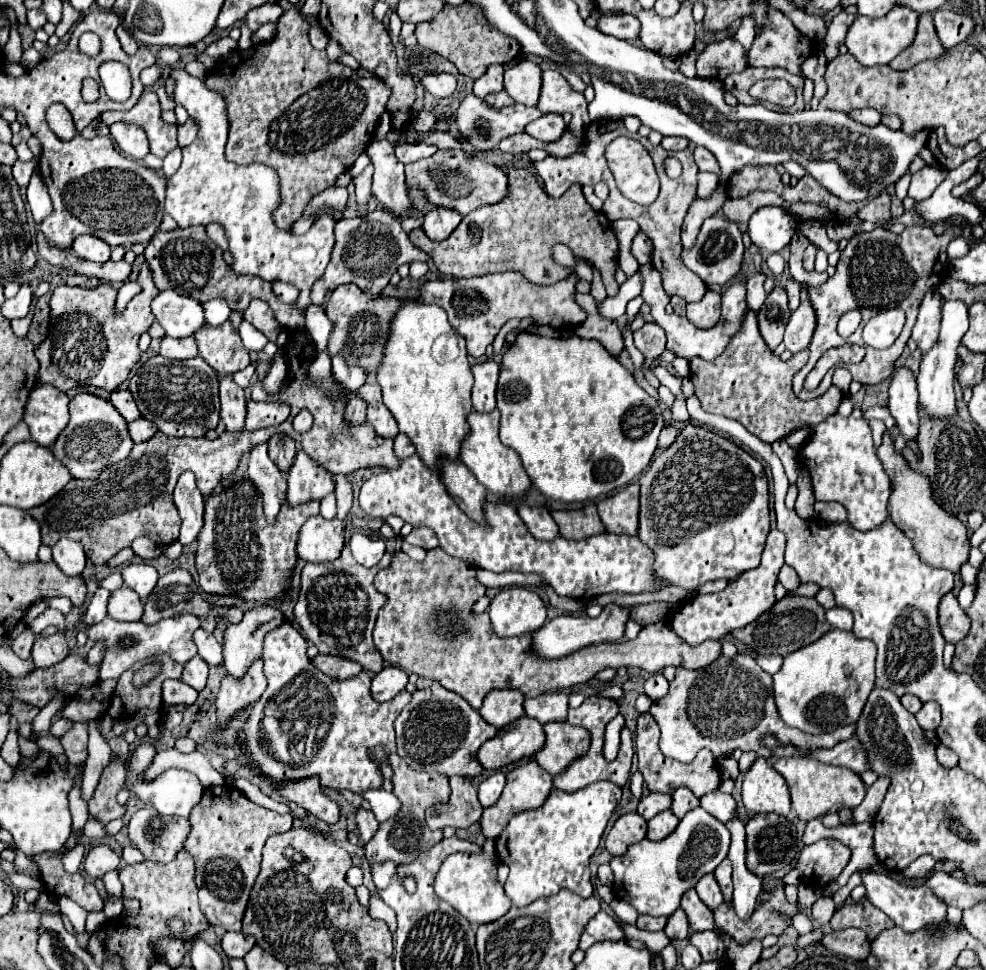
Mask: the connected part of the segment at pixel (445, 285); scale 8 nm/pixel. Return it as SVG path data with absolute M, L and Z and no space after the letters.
M506 272L506 274L488 274L488 276L474 276L474 278L442 278L442 280L428 280L422 284L422 296L416 298L420 304L438 304L448 312L448 320L458 334L466 338L468 354L472 358L480 358L486 352L486 346L494 342L502 324L510 318L528 318L532 316L536 324L554 326L556 328L576 328L586 320L586 312L574 302L574 286L578 276L568 276L566 280L556 282L554 286L538 286L528 282L520 272Z

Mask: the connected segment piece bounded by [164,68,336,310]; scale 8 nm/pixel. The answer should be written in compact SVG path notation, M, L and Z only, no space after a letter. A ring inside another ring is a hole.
M172 68L168 74L174 80L174 100L186 110L194 110L194 116L200 124L200 134L191 145L182 148L181 166L170 176L166 186L164 204L165 213L170 214L180 228L188 226L206 226L216 222L224 228L228 238L228 252L234 258L234 274L252 274L264 280L282 280L300 290L298 310L306 310L310 300L312 284L324 274L326 264L330 262L334 246L334 218L330 212L320 214L320 220L312 224L304 236L292 236L282 232L270 218L272 208L276 208L278 180L272 168L262 164L246 166L246 176L242 168L232 164L224 156L226 136L228 136L228 116L224 98L218 92L206 88L200 78L190 76L184 68Z

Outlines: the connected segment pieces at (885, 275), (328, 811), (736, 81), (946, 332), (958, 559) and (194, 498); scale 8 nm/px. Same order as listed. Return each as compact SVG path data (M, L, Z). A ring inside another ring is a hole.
M950 226L946 228L944 234L936 236L932 228L906 228L902 234L892 234L888 230L882 230L882 228L876 228L872 232L860 232L860 234L854 234L848 242L848 246L844 248L844 252L840 254L840 262L836 266L836 274L822 286L816 286L816 288L810 288L810 300L812 300L812 306L816 308L816 316L818 316L818 328L816 328L816 336L812 338L812 344L810 344L810 360L806 362L806 366L796 372L792 384L794 384L794 390L796 390L796 396L802 398L802 400L810 400L810 398L816 398L820 394L824 394L832 384L832 370L824 376L824 380L820 382L820 386L812 392L804 390L804 378L806 374L814 368L814 364L818 362L818 358L834 348L834 346L842 346L844 342L850 342L850 344L858 344L858 346L864 346L866 348L866 356L862 362L858 364L850 364L848 366L848 372L852 374L852 378L860 384L878 384L886 378L892 376L892 368L894 368L894 362L896 358L902 354L908 338L910 338L910 332L912 332L912 326L916 322L916 316L918 316L918 308L920 308L920 300L924 298L924 294L936 286L942 284L942 278L948 276L948 268L950 268L950 262L948 262L948 254L946 254L946 246L950 240L958 238L962 232L958 226ZM884 308L902 308L906 312L906 324L904 324L904 330L900 332L898 340L886 348L886 350L874 350L870 348L868 344L864 344L862 340L862 326L866 324L868 318L872 318L874 314L878 314L880 310ZM848 310L858 310L862 314L862 324L860 328L850 336L850 338L842 338L836 330L836 324L840 320L840 316Z
M308 776L302 780L286 780L286 782L272 782L268 778L262 778L264 782L268 782L268 786L284 800L288 802L296 802L302 804L302 808L306 808L308 812L312 812L314 816L318 816L320 820L334 824L340 818L340 806L338 802L334 802L330 796L322 794L322 784L318 776Z
M748 66L744 72L728 76L724 80L724 88L726 88L726 92L734 94L740 104L754 104L756 100L748 94L748 90L750 90L750 86L754 82L764 80L764 78L784 78L784 80L788 80L796 88L798 100L796 100L796 104L792 108L787 108L787 112L794 113L799 110L804 110L804 96L802 96L804 78L802 76L794 76L788 70L784 70L784 68L754 68L754 66Z
M946 302L942 306L942 328L940 328L940 338L936 342L936 348L928 352L928 356L922 358L920 372L916 376L918 380L918 392L920 392L920 406L924 414L932 420L950 420L956 416L956 400L954 400L954 388L952 388L952 378L954 378L954 362L958 356L958 346L962 336L968 330L968 308L964 302Z
M884 434L882 446L878 448L878 458L890 476L892 482L892 494L888 500L888 510L892 514L894 524L906 532L906 536L912 540L920 560L932 568L944 568L950 572L960 572L962 564L968 562L970 542L968 542L968 528L952 514L944 512L934 500L932 492L928 488L928 478L920 476L918 472L910 470L906 460L900 452L894 450L894 442L890 434Z
M184 472L174 488L174 504L182 519L178 541L188 545L196 541L204 524L204 498L196 488L192 472Z

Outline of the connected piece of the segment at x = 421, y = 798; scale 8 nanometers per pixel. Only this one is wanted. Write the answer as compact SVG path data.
M392 754L390 766L394 770L394 778L392 778L394 794L400 798L402 810L400 810L400 816L396 816L396 820L392 820L392 824L380 824L378 832L364 846L364 850L366 850L368 864L384 864L384 862L392 860L394 864L400 866L400 864L408 864L408 862L416 860L416 856L420 856L420 846L432 846L442 840L440 830L436 830L436 832L428 830L428 826L424 822L424 812L426 812L426 808L440 804L442 800L448 800L450 788L448 788L448 778L444 774L416 772L398 754Z

